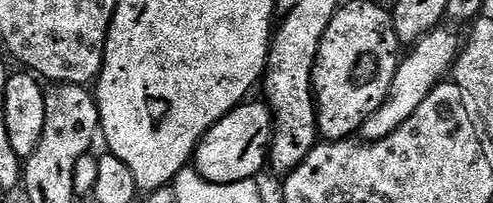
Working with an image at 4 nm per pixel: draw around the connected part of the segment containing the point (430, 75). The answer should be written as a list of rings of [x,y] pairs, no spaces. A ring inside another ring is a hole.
[[[439,28],[428,32],[419,42],[413,43],[409,50],[410,55],[407,58],[405,55],[399,61],[390,95],[384,100],[384,104],[380,104],[380,108],[376,108],[376,112],[372,112],[372,116],[368,116],[362,126],[360,134],[365,141],[379,142],[384,140],[384,136],[392,136],[392,132],[396,132],[396,128],[400,128],[400,124],[404,124],[404,120],[408,120],[412,112],[416,112],[416,108],[420,108],[420,104],[428,100],[435,86],[453,71],[454,62],[460,53],[460,38],[458,42],[456,35],[449,34],[446,28]]]

